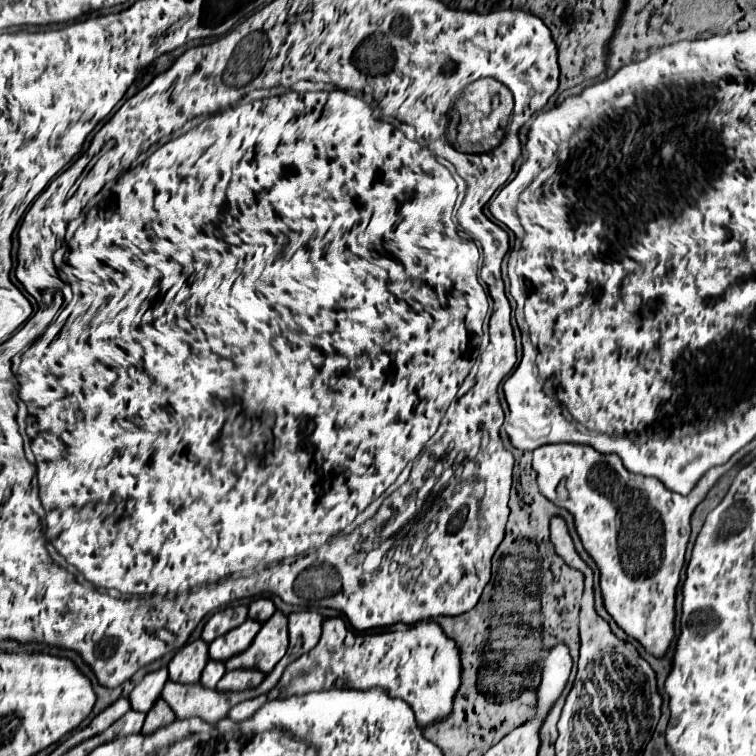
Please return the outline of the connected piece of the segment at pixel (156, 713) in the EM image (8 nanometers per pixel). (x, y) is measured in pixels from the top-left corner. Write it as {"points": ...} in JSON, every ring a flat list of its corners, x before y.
{"points":[[157,700,153,704,153,708,147,712,147,718,145,718,145,724,143,724,143,734,151,734,155,732,157,728,165,726,165,724,171,724,175,720,175,714,173,710,169,708,169,704,165,704,165,700]]}

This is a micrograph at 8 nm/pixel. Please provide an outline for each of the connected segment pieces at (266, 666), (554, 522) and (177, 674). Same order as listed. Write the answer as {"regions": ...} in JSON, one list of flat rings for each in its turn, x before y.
{"regions":[[[275,612,259,630,259,634,255,636,253,644,229,658,225,662,227,670,235,670,235,668,257,668,265,674,269,674,275,664,285,656,289,646,289,636,287,636,287,616,283,612]],[[553,516,549,528,551,528,549,540,551,540,555,552,563,558,563,562,565,562,569,568,579,570,579,572,585,576,585,572,591,570,591,568,589,568,589,566,579,558,579,554,575,552,575,548,573,548,573,540,571,540,571,536,569,536,569,532,567,532,567,524,565,524,565,520,559,518,559,516]],[[201,638,193,640,191,644,185,644,167,664,169,678,173,682,181,682,181,684,199,682,201,672,207,662,209,662,207,644]]]}

